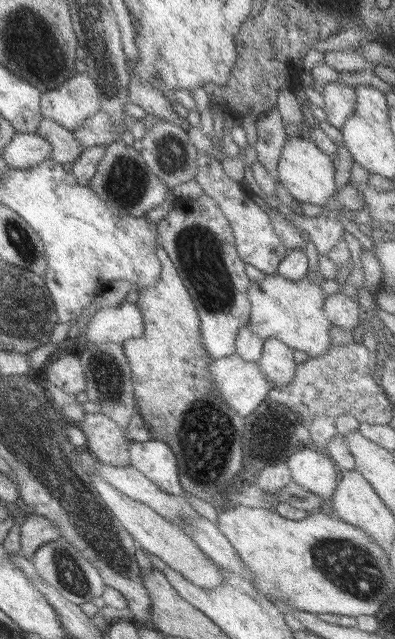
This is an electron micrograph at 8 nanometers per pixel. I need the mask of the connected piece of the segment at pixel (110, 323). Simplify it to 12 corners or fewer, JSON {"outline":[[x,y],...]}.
{"outline":[[134,304],[95,310],[85,343],[119,343],[139,337]]}

